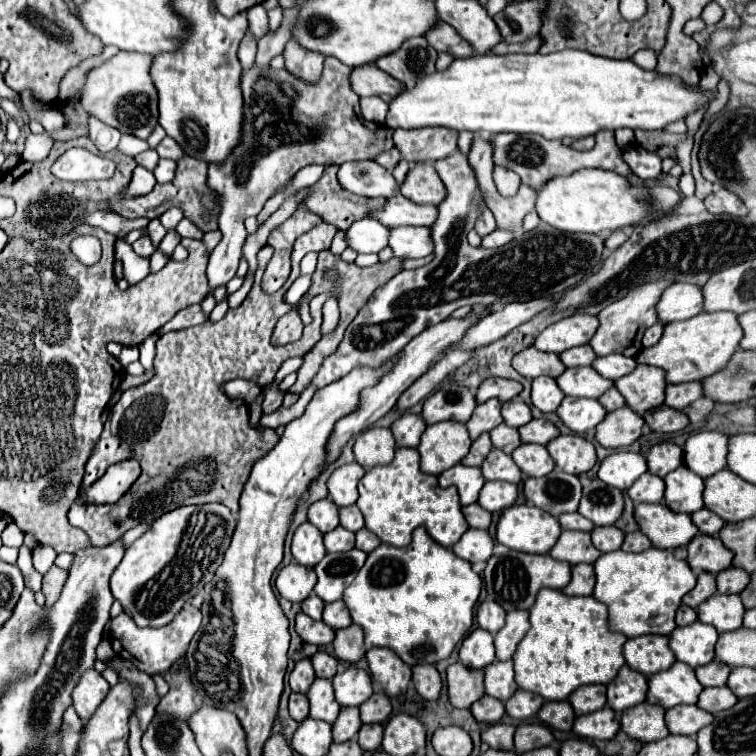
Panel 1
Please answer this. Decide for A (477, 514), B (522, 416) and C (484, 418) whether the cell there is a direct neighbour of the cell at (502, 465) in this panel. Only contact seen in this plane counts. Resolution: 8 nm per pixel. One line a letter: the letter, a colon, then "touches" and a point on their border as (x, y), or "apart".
A: apart
B: apart
C: apart

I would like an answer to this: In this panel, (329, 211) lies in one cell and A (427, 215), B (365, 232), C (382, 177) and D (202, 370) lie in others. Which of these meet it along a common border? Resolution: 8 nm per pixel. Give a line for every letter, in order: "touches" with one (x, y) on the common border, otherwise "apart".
A: touches (375, 206)
B: touches (354, 221)
C: touches (351, 191)
D: touches (330, 223)

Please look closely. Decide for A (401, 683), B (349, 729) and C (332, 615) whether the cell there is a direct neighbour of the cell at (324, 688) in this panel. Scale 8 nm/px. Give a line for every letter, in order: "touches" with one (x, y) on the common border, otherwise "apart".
A: apart
B: touches (337, 715)
C: apart

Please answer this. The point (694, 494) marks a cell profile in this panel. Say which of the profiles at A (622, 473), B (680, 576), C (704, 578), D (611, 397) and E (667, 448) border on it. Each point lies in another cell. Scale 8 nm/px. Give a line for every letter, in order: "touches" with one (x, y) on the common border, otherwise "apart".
A: apart
B: apart
C: apart
D: apart
E: touches (672, 470)

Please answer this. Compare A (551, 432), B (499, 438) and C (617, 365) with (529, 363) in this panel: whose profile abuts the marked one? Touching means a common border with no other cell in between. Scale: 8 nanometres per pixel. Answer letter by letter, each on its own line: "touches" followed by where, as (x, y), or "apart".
A: apart
B: apart
C: apart

